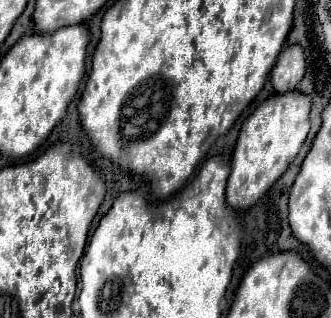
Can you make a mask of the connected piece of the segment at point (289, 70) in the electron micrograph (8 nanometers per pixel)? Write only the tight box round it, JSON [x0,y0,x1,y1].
[272,44,306,92]

